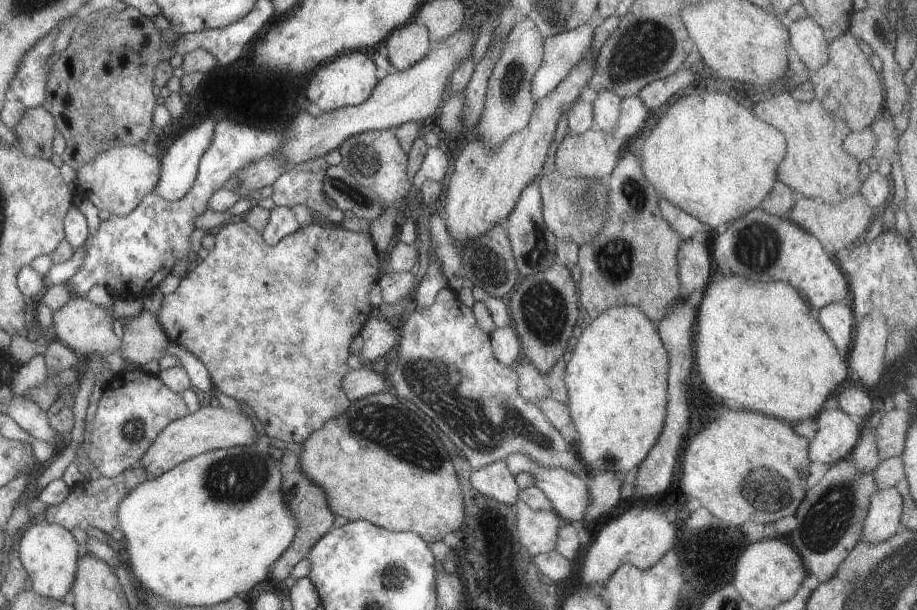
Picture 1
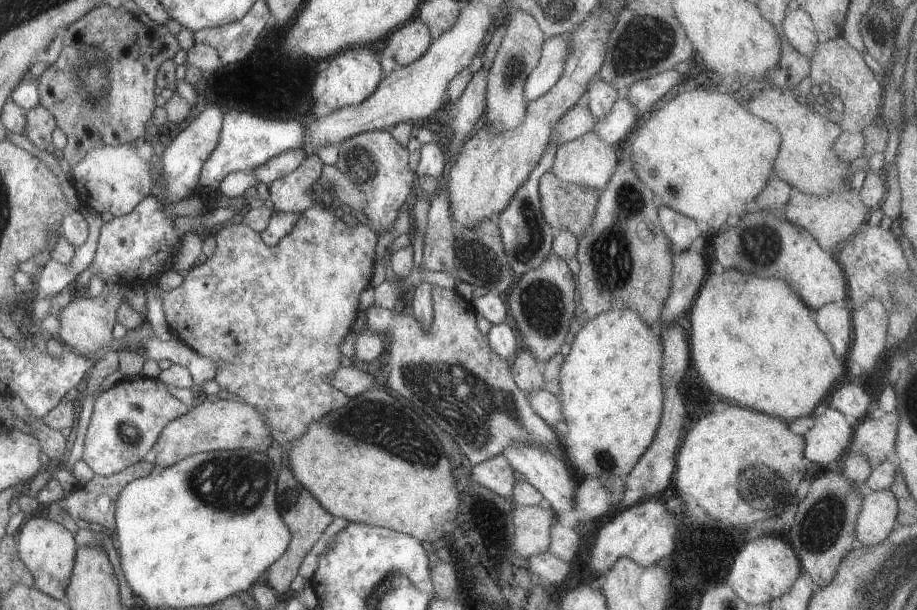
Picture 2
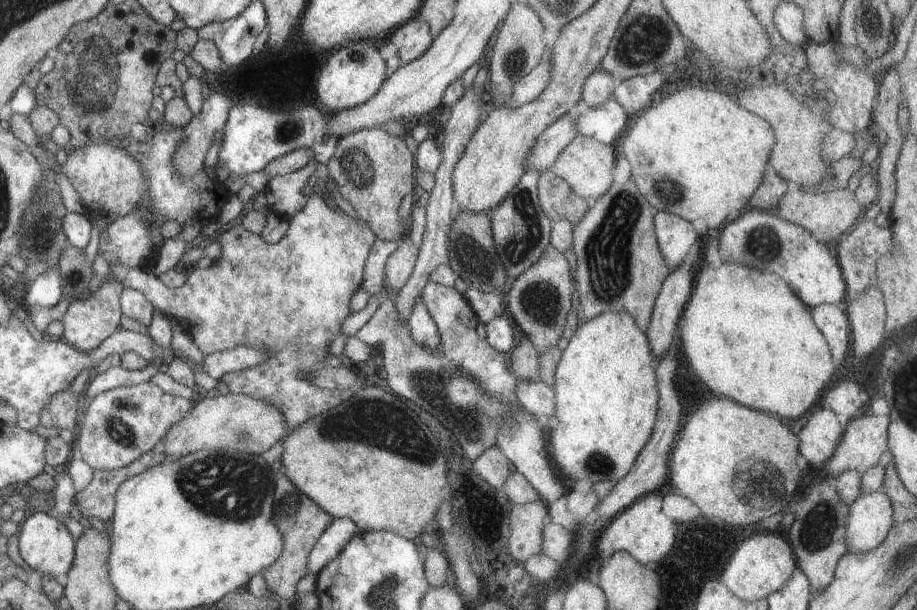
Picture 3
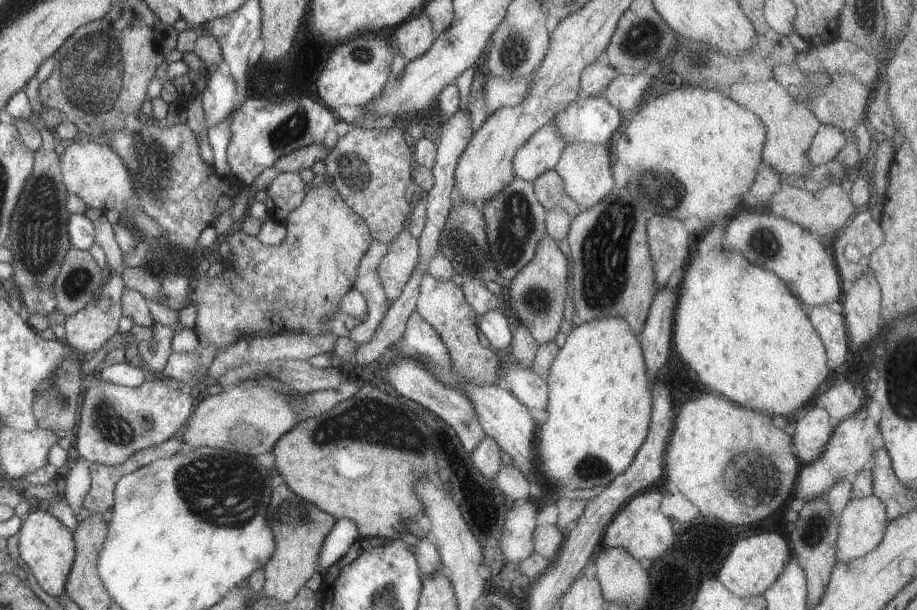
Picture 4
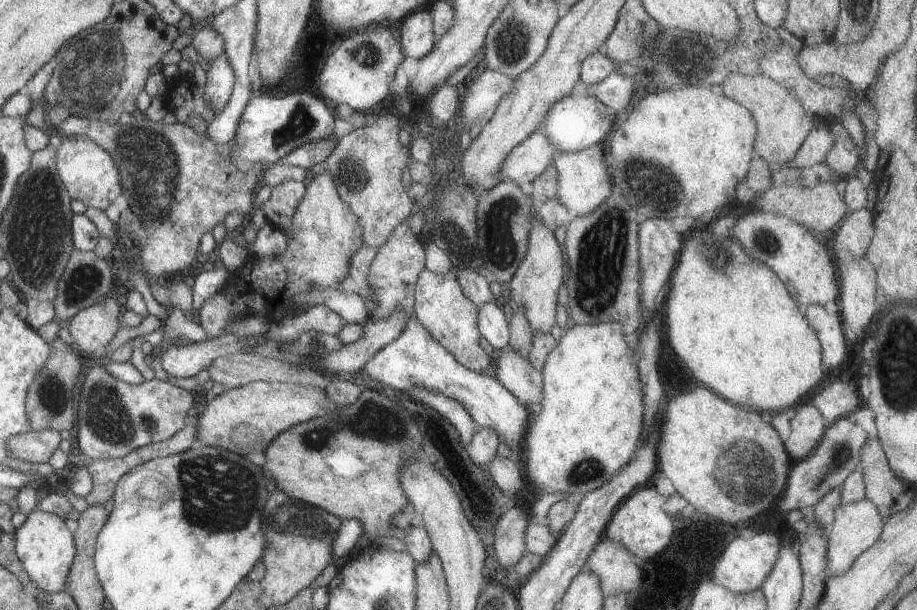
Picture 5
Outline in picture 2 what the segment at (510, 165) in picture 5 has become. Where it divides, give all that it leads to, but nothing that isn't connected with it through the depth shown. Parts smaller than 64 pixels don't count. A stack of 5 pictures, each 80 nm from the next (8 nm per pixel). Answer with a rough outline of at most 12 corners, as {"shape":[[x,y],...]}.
{"shape":[[575,105],[558,121],[558,146],[593,130],[595,118]]}

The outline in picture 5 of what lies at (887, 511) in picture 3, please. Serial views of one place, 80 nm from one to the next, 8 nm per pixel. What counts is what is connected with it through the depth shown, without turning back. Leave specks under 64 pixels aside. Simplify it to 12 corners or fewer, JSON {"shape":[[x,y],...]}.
{"shape":[[872,500],[842,503],[828,532],[839,575],[876,544],[886,519]]}

